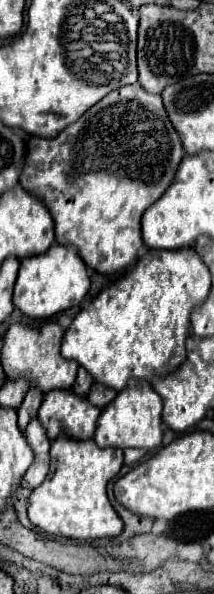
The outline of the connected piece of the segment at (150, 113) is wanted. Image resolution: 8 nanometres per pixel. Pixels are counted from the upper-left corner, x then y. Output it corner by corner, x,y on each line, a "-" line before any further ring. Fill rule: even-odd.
129,84
101,98
55,138
31,136
27,142
21,186
39,196
49,208
55,220
55,240
59,244
77,246
87,266
103,274
113,274
137,262
139,248
143,246
141,214
173,182
183,156
181,140
167,118
161,96
145,92
139,84

